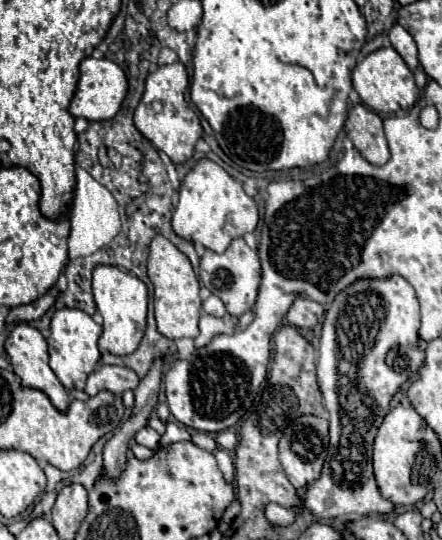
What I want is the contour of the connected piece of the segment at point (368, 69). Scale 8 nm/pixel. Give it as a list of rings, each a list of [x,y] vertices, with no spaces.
[[[393,47],[377,49],[369,53],[363,61],[359,61],[353,69],[353,87],[363,99],[363,103],[377,113],[395,113],[397,109],[409,111],[419,97],[419,89],[413,81],[411,69]]]

